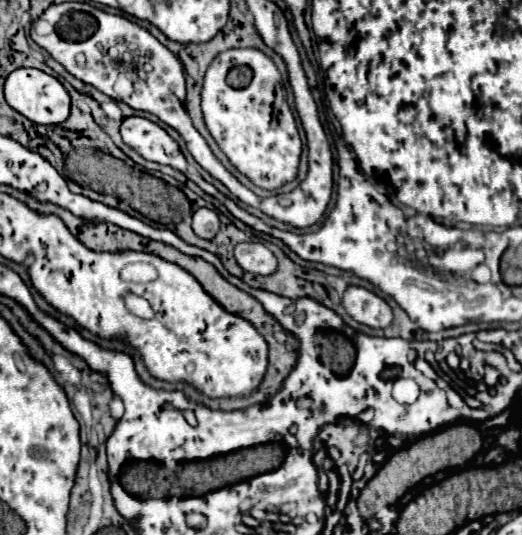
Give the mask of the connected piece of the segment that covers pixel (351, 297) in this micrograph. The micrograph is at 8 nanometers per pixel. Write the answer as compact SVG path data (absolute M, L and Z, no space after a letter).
M348 287L342 297L342 305L348 311L348 315L362 325L384 329L392 323L390 305L364 287Z

